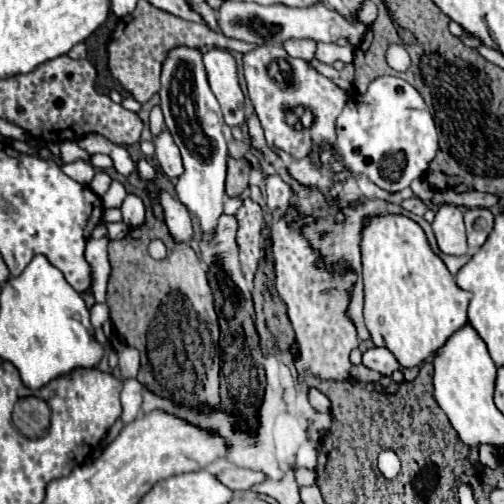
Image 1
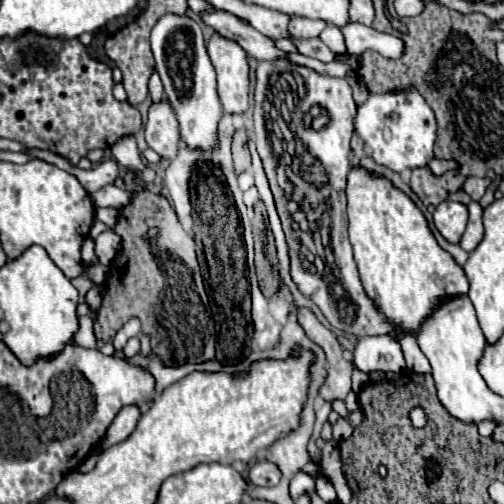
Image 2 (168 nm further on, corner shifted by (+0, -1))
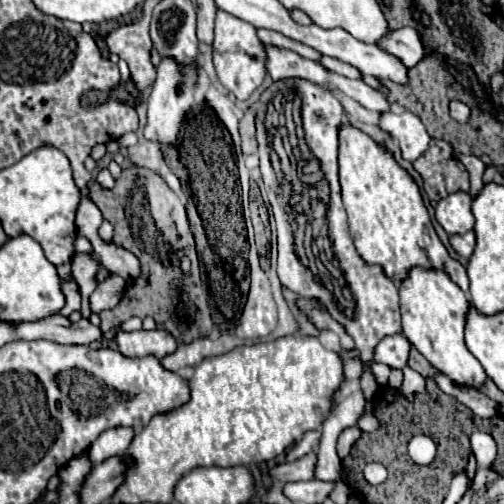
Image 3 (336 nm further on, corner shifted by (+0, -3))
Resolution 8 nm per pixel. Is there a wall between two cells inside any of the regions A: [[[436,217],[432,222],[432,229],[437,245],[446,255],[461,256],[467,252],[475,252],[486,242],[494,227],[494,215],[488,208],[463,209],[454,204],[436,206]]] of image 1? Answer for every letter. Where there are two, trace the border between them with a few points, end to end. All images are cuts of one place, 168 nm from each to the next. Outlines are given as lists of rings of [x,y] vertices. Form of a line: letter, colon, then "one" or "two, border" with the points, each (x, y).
A: two, border (464, 210), (462, 216), (466, 244), (470, 251)

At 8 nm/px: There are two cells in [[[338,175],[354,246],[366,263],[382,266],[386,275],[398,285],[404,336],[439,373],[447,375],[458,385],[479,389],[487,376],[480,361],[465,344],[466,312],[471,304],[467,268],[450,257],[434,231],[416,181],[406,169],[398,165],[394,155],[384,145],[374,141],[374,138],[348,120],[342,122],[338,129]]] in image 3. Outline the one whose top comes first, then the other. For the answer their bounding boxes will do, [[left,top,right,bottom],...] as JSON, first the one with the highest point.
[[338,120,469,290],[397,266,487,389]]

